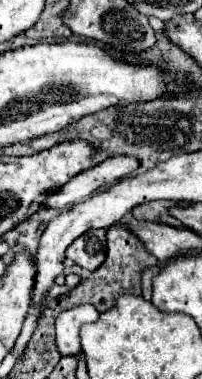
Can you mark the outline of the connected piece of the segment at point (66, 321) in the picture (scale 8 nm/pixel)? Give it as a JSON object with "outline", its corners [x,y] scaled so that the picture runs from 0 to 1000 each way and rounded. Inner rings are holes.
{"outline":[[[396,802],[277,839],[277,902],[307,939],[366,939],[396,929],[396,860],[416,850],[475,850],[485,834],[495,823],[455,802]]]}

